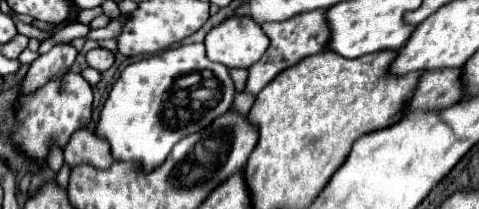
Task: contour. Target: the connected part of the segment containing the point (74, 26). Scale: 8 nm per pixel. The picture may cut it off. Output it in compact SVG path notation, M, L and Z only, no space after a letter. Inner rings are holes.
M78 22L71 23L58 30L51 38L42 42L38 52L40 55L42 55L48 52L54 45L58 43L70 43L76 38L85 37L90 30L91 28L89 25Z

